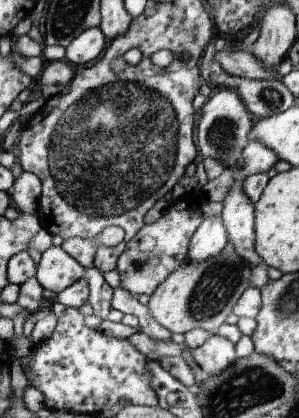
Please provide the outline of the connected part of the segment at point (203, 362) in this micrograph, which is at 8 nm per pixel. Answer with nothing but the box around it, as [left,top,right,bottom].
[189,334,237,376]

